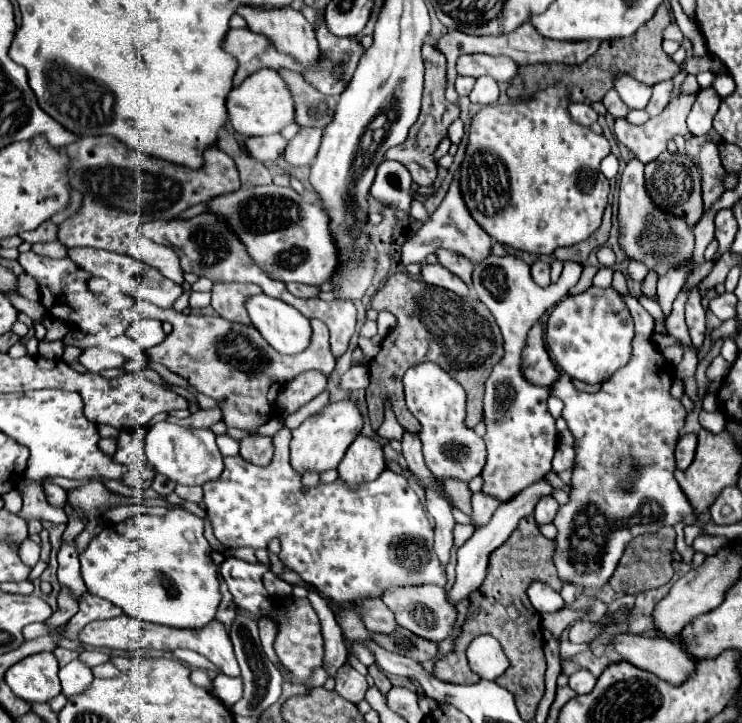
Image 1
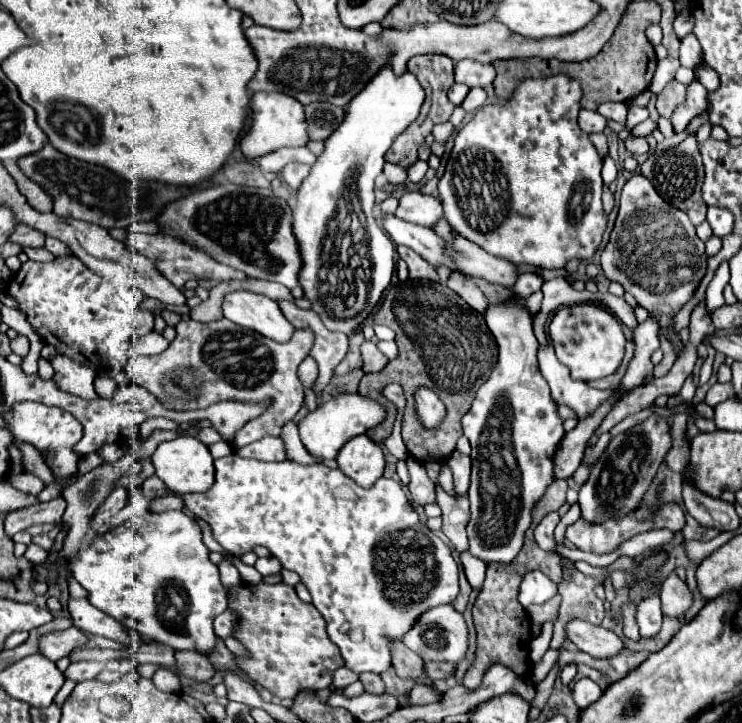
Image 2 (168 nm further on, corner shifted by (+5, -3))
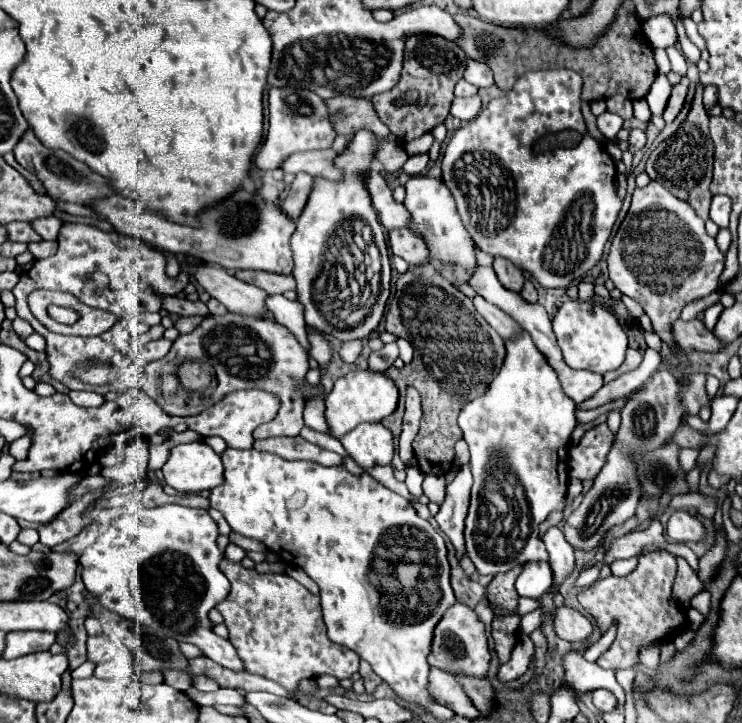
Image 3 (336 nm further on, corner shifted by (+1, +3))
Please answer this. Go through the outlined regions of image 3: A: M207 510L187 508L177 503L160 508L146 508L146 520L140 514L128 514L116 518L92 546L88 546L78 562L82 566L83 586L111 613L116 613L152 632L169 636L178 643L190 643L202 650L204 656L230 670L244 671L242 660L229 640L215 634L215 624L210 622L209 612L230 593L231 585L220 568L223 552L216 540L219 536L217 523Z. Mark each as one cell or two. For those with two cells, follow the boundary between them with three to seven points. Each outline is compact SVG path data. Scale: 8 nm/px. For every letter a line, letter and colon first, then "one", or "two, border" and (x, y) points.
A: one

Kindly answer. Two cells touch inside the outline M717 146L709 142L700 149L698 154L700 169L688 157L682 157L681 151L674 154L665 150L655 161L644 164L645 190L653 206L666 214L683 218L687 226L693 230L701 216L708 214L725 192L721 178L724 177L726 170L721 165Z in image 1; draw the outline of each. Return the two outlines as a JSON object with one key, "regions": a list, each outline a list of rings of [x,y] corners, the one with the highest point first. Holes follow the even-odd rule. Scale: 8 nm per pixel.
{"regions":[[[[709,142],[700,149],[700,153],[698,154],[702,176],[704,214],[710,212],[710,209],[721,199],[725,192],[721,184],[721,178],[724,177],[726,170],[721,165],[717,146],[717,144]]],[[[665,150],[655,161],[644,164],[644,178],[645,190],[653,206],[666,214],[683,218],[693,230],[704,214],[701,169],[688,157],[682,157],[681,151],[674,154]]]]}

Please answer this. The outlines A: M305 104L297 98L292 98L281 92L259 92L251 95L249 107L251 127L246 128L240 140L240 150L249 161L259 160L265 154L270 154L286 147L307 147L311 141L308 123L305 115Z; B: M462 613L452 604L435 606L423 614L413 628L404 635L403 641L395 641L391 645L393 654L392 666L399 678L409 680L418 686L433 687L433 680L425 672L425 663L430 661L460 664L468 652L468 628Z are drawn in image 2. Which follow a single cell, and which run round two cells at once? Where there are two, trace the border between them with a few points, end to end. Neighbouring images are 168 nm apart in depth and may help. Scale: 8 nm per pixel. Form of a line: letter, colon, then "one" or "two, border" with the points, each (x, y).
A: one
B: two, border (401, 642), (413, 652), (425, 662)

